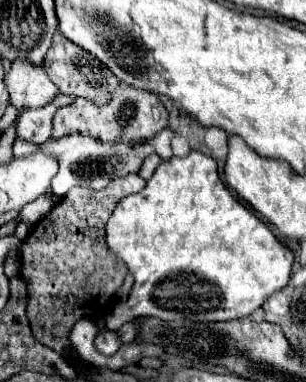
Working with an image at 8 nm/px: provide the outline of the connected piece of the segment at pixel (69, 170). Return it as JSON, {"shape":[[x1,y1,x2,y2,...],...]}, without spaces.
{"shape":[[165,128,157,132,153,138,139,140,137,144,125,144,123,140,103,142,87,132,71,132,59,140,49,140,49,152,57,154,59,160,59,172,53,178,53,194,65,196,65,192,77,184,89,186,93,190,103,190,113,180,113,176,127,176,137,172,143,166,145,158,151,154,161,156,161,160,169,160,173,154,171,152,173,136,175,132,171,128]]}

